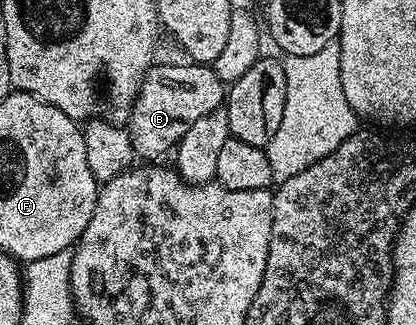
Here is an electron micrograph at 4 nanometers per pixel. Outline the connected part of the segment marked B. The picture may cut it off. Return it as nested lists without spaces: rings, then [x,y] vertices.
[[[191,61],[153,65],[140,82],[140,91],[126,124],[133,156],[140,161],[160,161],[206,113],[221,110],[226,98],[226,87],[208,65]]]

